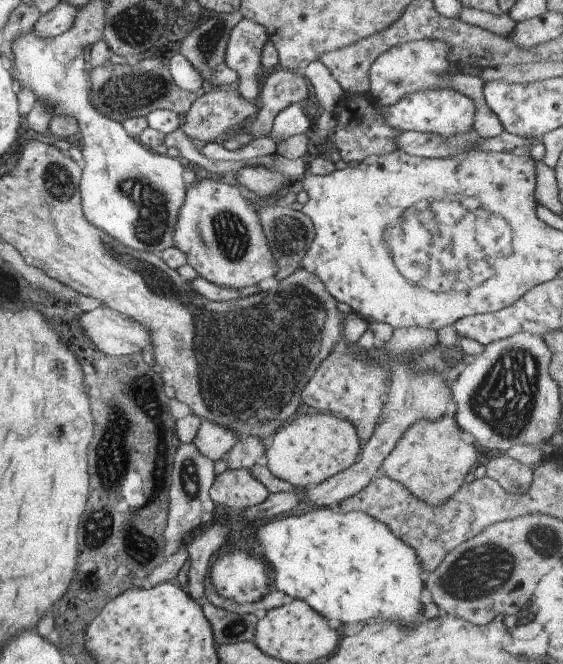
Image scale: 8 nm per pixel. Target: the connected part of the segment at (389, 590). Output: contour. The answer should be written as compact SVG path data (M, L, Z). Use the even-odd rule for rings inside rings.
M321 507L311 508L311 510L306 511L295 510L286 514L286 518L276 518L275 522L269 522L269 524L264 526L254 526L253 530L257 531L254 540L259 542L258 544L263 548L263 560L270 566L271 584L292 599L302 600L311 610L315 611L315 614L323 616L325 620L337 620L337 622L341 622L344 625L351 624L351 622L367 621L367 618L372 619L383 614L383 620L394 622L403 627L413 627L420 622L417 618L421 616L423 605L419 596L421 596L421 590L425 587L425 574L420 567L419 559L416 557L416 552L408 544L405 544L398 536L393 535L390 528L387 528L376 518L361 511L343 512Z

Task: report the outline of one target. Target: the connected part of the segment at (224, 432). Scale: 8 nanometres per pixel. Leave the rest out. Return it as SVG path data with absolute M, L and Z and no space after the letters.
M203 421L198 426L192 445L212 463L224 458L226 452L239 440L238 435L226 428Z

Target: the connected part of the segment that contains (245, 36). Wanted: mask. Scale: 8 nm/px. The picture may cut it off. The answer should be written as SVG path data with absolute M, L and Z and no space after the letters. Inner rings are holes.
M242 18L232 29L226 44L224 52L224 67L229 67L231 70L237 72L240 83L238 85L238 93L247 102L253 105L259 90L257 90L258 78L265 72L259 63L259 56L261 56L261 48L267 42L268 34L265 29L252 20Z

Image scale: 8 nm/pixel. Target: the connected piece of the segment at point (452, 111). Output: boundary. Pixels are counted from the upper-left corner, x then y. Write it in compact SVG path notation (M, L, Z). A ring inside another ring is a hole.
M433 89L411 93L392 105L384 106L382 119L392 130L419 131L425 135L435 135L437 139L450 139L450 136L471 129L475 106L471 100L455 89Z

